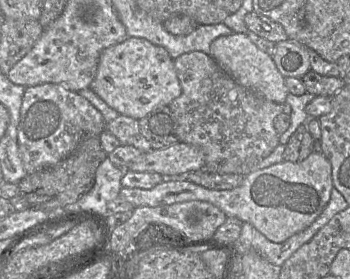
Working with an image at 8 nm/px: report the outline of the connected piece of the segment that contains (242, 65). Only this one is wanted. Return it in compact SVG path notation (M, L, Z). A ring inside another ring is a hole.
M232 33L215 39L210 46L210 55L219 66L238 84L267 100L286 103L288 89L284 77L278 71L273 58L257 48L246 34Z

